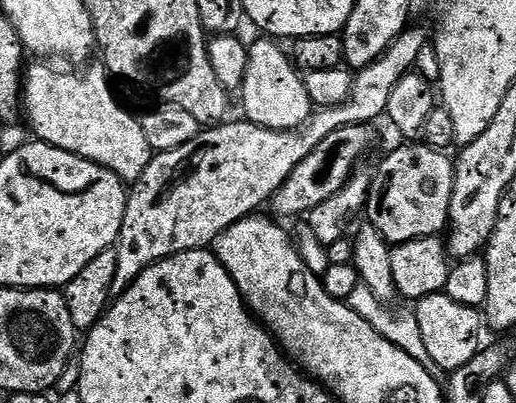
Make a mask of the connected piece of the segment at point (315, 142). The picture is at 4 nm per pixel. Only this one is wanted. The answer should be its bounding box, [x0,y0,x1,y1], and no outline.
[112,26,428,297]

